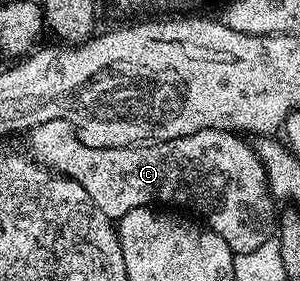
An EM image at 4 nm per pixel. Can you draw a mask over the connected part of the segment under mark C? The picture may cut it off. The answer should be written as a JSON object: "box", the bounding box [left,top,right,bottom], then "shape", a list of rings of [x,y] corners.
{"box":[27,120,278,255],"shape":[[[50,120],[46,124],[35,126],[27,138],[32,145],[31,157],[35,161],[57,174],[63,174],[65,178],[82,184],[82,188],[86,188],[86,196],[90,196],[92,203],[102,208],[102,212],[106,212],[106,216],[113,220],[119,220],[126,216],[126,212],[139,206],[176,201],[178,205],[201,214],[196,216],[202,219],[203,225],[209,230],[222,236],[222,240],[226,240],[233,255],[254,252],[254,248],[266,244],[266,240],[273,237],[277,229],[278,210],[275,210],[277,207],[274,205],[274,199],[268,192],[268,177],[264,175],[264,165],[260,163],[260,156],[249,143],[247,146],[240,139],[243,137],[233,131],[203,130],[165,142],[94,148],[87,146],[75,133],[69,132],[62,120]]]}

